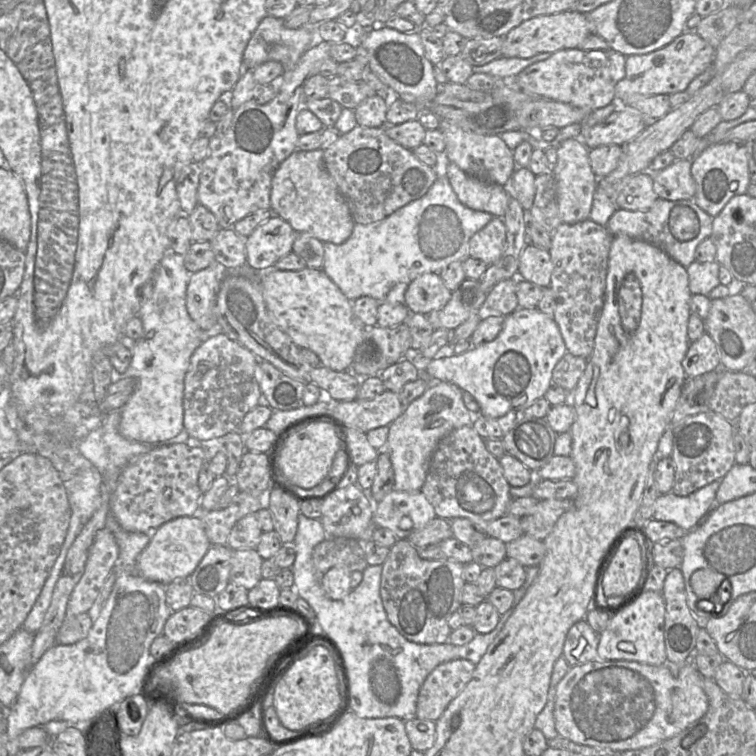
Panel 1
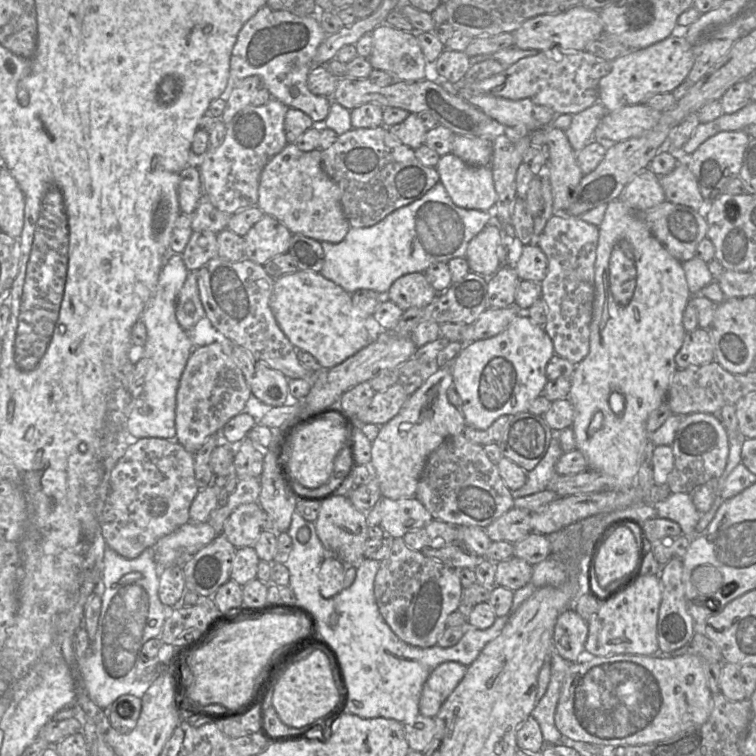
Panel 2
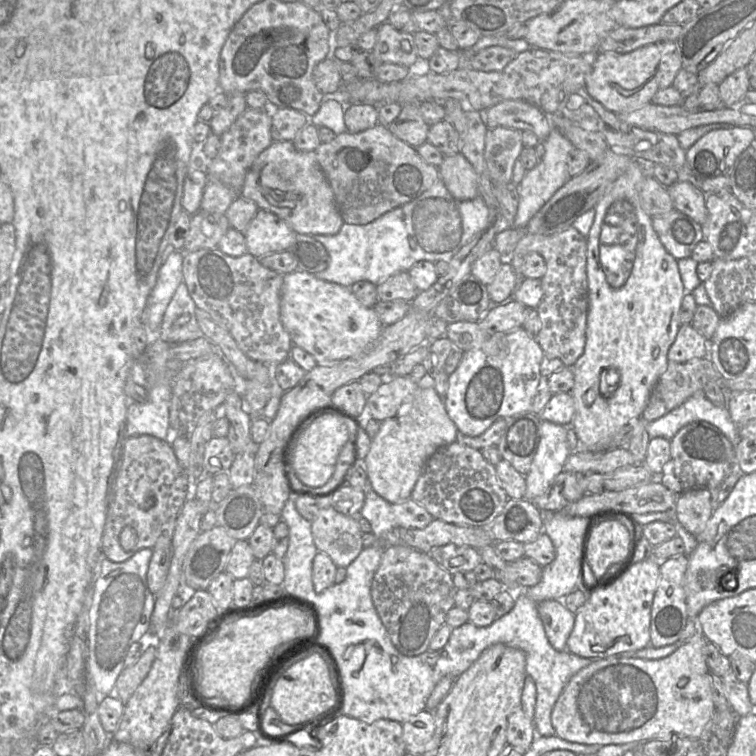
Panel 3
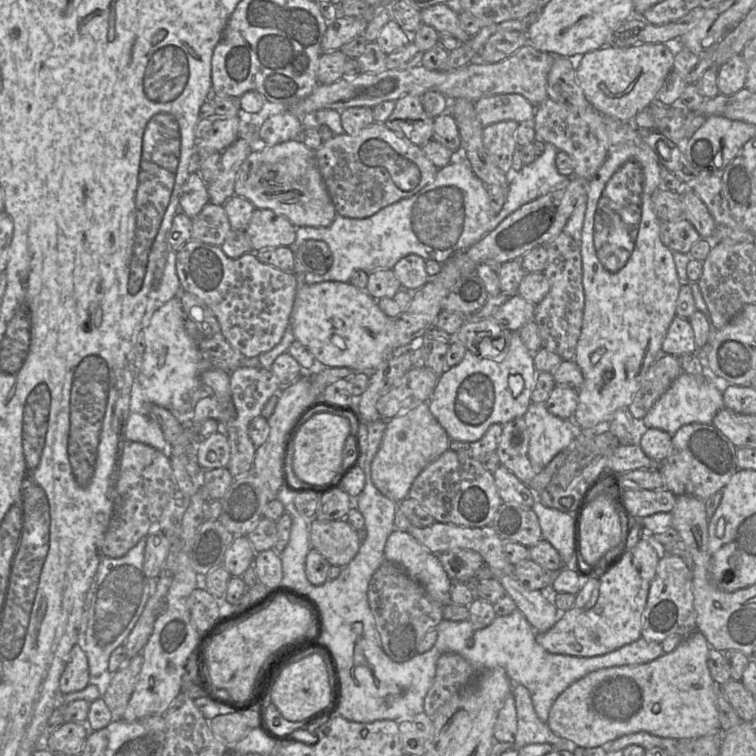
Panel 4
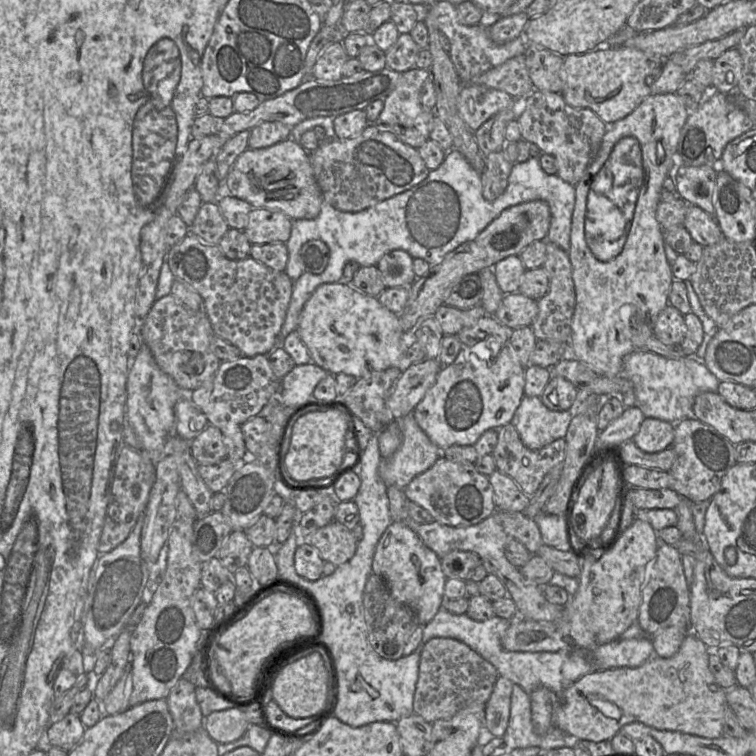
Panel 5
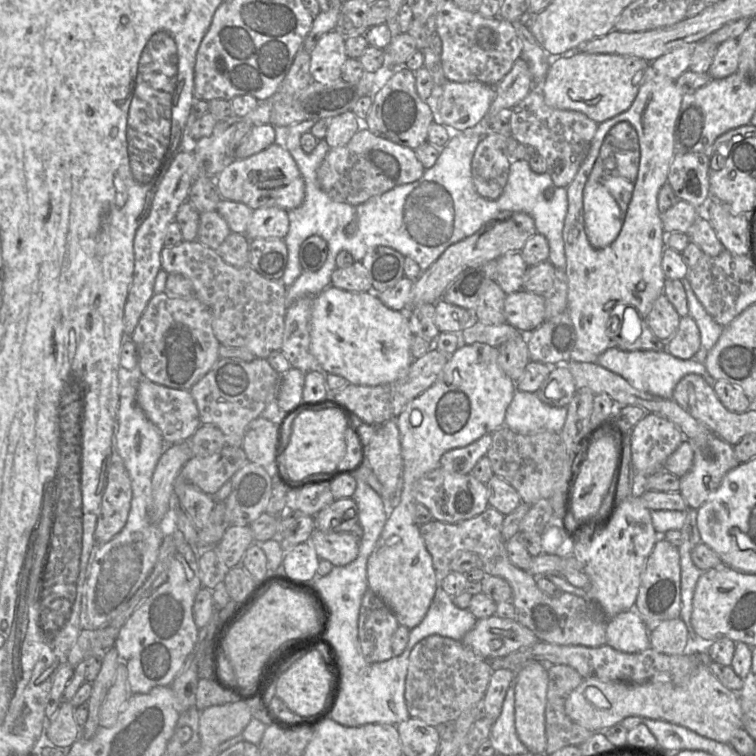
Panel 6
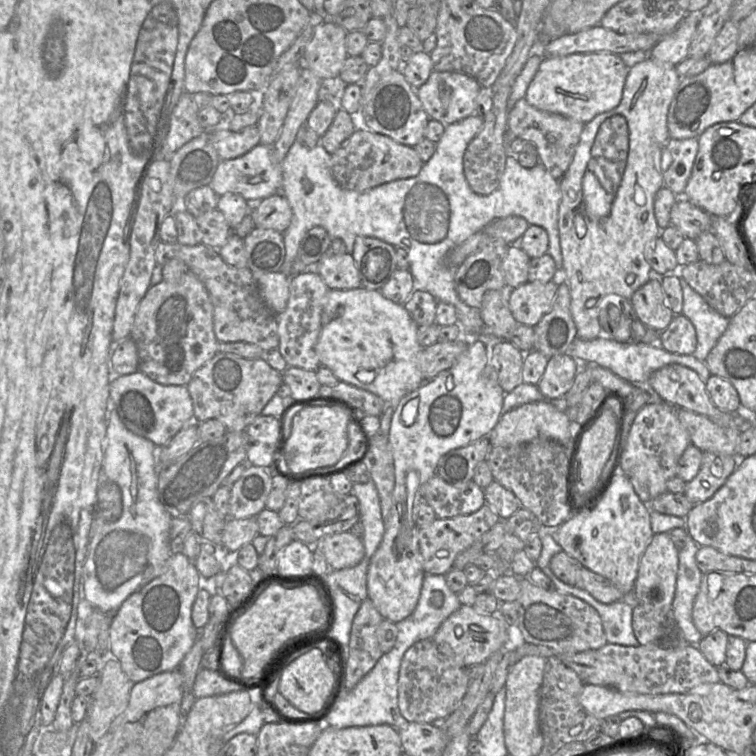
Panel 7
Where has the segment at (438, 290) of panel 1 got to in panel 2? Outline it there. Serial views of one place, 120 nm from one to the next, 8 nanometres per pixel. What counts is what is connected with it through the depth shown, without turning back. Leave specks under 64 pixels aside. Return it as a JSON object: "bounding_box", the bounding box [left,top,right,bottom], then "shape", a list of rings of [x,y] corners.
{"bounding_box":[385,273,438,311],"shape":[[[410,273],[395,280],[385,297],[406,311],[428,306],[438,294],[424,273]]]}

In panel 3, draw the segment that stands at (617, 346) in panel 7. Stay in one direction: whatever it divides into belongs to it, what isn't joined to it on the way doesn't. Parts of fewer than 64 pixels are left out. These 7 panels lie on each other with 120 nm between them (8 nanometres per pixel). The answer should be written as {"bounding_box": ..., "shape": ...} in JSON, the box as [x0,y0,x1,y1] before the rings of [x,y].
{"bounding_box":[646,391,741,453],"shape":[[[703,391],[696,392],[680,406],[647,423],[646,431],[650,439],[662,437],[671,440],[682,427],[694,421],[705,421],[721,430],[736,453],[736,446],[741,441],[738,426],[732,421],[728,408],[715,406]]]}

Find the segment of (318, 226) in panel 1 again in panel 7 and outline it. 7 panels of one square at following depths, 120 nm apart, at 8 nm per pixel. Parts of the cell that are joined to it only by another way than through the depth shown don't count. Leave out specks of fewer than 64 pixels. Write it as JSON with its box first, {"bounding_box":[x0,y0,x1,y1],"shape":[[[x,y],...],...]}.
{"bounding_box":[210,144,282,204],"shape":[[[259,144],[238,158],[221,160],[210,187],[219,196],[226,193],[240,194],[252,204],[280,193],[282,181],[281,166],[272,161],[272,146]]]}

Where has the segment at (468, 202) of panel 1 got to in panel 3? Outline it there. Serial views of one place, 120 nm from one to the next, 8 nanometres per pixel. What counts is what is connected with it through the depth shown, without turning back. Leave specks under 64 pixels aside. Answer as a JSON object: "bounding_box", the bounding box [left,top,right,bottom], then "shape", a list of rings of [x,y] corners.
{"bounding_box":[438,153,479,200],"shape":[[[461,153],[445,156],[438,169],[441,181],[454,198],[471,200],[479,196],[478,175]]]}

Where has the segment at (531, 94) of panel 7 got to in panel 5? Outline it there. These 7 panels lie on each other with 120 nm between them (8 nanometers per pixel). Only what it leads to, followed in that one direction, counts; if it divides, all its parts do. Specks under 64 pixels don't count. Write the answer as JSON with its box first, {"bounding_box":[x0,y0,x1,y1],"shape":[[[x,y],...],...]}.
{"bounding_box":[560,42,665,124],"shape":[[[608,42],[607,44],[598,45],[597,49],[586,52],[584,54],[572,54],[567,56],[564,59],[563,67],[561,70],[561,79],[563,82],[563,89],[560,93],[567,104],[575,108],[589,108],[592,110],[604,123],[612,124],[616,121],[619,121],[629,114],[631,114],[642,102],[645,98],[652,94],[651,85],[655,82],[655,80],[659,77],[661,73],[661,69],[663,66],[665,58],[655,55],[652,53],[647,53],[638,49],[629,48],[629,47],[611,47]]]}

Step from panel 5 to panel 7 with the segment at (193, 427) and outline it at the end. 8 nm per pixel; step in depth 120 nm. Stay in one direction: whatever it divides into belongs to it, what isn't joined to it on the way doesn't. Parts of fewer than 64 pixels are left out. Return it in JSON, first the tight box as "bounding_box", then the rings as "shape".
{"bounding_box":[109,370,194,447],"shape":[[[140,370],[112,379],[109,397],[122,424],[135,435],[153,442],[156,447],[164,446],[184,426],[194,421],[193,401],[186,385],[163,385]]]}

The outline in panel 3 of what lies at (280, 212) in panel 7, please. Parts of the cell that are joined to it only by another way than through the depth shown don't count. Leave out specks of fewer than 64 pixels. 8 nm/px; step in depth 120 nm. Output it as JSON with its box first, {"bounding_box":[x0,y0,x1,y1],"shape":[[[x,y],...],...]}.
{"bounding_box":[243,209,297,258],"shape":[[[264,209],[258,210],[243,233],[248,253],[256,258],[289,251],[297,235],[284,220]]]}

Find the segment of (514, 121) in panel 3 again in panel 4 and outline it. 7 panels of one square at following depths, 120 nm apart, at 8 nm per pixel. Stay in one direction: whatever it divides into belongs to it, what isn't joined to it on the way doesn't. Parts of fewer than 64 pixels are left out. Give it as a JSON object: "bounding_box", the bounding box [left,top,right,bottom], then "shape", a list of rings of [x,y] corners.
{"bounding_box":[474,94,536,127],"shape":[[[497,94],[481,98],[474,103],[474,108],[483,127],[508,120],[532,124],[536,109],[520,94]]]}

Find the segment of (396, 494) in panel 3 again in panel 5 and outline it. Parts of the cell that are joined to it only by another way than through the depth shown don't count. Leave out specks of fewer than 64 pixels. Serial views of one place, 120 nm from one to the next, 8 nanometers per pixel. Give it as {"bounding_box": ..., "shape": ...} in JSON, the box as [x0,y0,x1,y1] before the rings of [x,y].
{"bounding_box":[379,413,442,489],"shape":[[[413,413],[400,420],[403,441],[388,458],[381,459],[379,476],[384,484],[405,489],[413,478],[428,470],[442,456],[416,422]]]}

